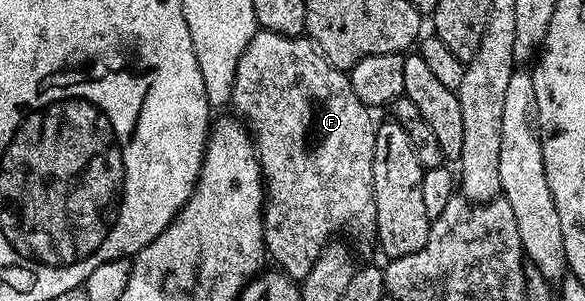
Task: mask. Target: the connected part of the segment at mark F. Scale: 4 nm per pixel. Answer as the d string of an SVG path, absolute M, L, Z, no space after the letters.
M259 29L248 41L246 52L240 57L236 65L236 75L234 77L234 88L230 98L232 107L239 111L237 114L244 120L253 140L254 147L258 150L258 160L262 166L262 178L264 180L264 206L262 208L262 228L264 229L264 241L271 260L275 259L277 266L284 274L291 279L300 281L312 269L314 259L324 244L337 231L342 231L347 227L354 235L359 235L362 239L373 240L376 235L376 201L374 200L374 190L372 189L372 149L376 145L376 119L373 119L371 108L366 107L360 97L350 84L349 74L341 71L339 67L334 67L326 59L325 55L314 45L314 40L309 37L299 37L296 35L277 35L271 31Z

